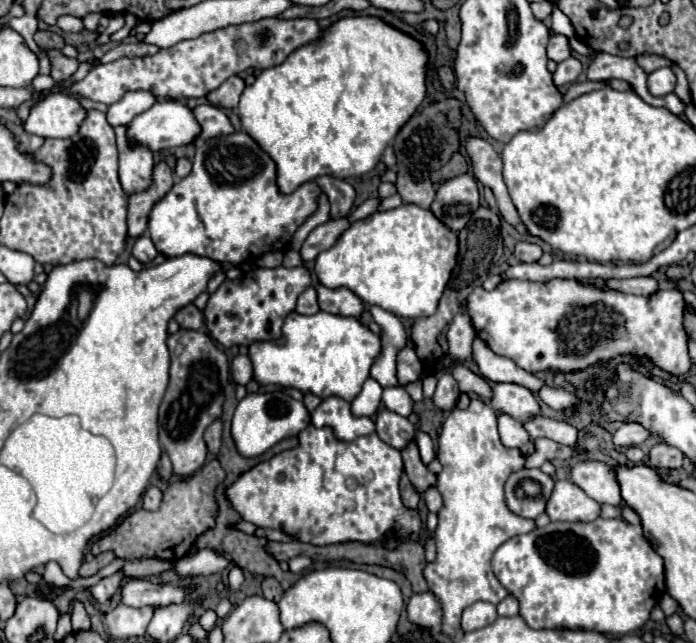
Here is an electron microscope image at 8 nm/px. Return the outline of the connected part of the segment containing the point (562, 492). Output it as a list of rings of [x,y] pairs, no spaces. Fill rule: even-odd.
[[[560,480],[554,486],[552,498],[546,504],[550,520],[562,522],[592,522],[600,516],[600,504],[592,500],[584,490],[568,480]]]

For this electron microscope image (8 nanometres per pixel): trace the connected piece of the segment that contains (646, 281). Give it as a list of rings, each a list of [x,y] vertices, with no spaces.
[[[640,276],[640,278],[624,278],[624,280],[606,280],[606,288],[616,288],[628,294],[642,294],[650,296],[658,290],[658,280],[652,276]]]

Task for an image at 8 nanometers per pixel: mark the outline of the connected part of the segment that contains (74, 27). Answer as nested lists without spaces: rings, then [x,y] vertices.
[[[60,16],[58,18],[58,26],[64,30],[64,32],[82,32],[84,30],[84,24],[80,18],[74,18],[74,16]]]

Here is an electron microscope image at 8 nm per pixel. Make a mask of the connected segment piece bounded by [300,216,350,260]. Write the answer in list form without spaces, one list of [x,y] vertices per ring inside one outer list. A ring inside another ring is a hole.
[[[344,216],[340,220],[328,220],[326,224],[314,228],[310,232],[310,236],[306,238],[306,242],[300,248],[302,260],[314,260],[320,252],[332,248],[332,244],[336,244],[336,240],[350,228],[350,220]]]

